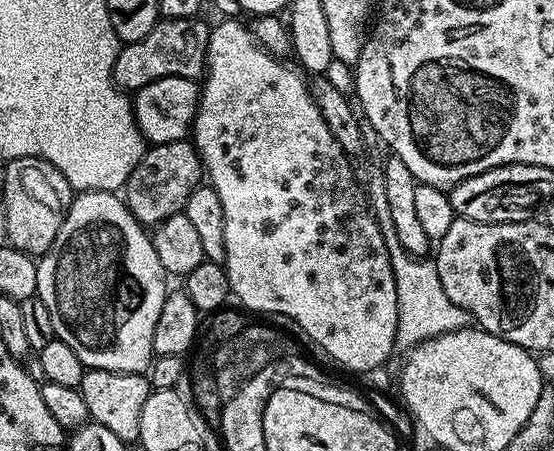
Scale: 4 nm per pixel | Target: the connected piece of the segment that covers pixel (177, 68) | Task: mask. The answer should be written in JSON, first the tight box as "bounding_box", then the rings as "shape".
{"bounding_box":[111,19,209,91],"shape":[[[163,19],[153,27],[153,31],[149,31],[149,35],[145,35],[145,39],[126,42],[120,48],[111,72],[115,88],[120,91],[134,91],[162,77],[202,78],[207,59],[209,25],[199,20]]]}

